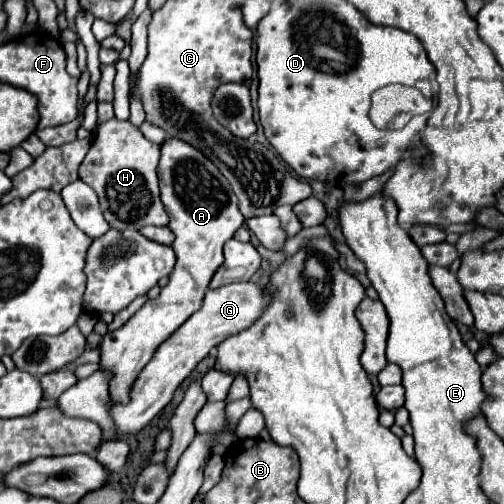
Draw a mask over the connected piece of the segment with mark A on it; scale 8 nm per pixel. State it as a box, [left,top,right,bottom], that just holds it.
[100,138,244,402]

